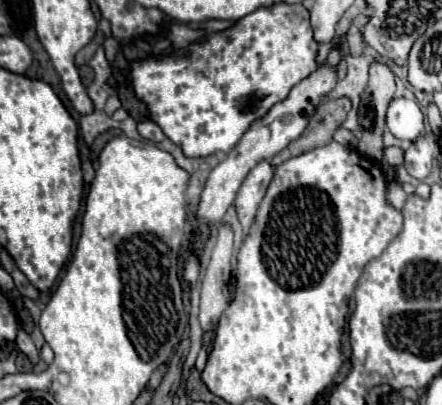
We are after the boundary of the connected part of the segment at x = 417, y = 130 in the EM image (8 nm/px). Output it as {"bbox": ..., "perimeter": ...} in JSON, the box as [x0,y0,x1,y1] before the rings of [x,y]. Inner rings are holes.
{"bbox":[386,97,424,141],"perimeter":[[[406,97],[392,99],[386,115],[388,129],[402,141],[416,141],[424,131],[424,115],[416,101]]]}

